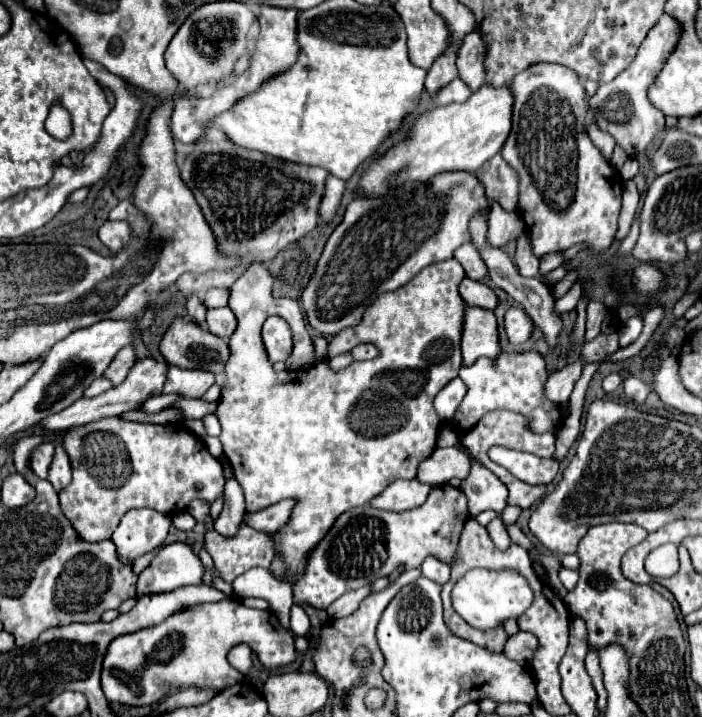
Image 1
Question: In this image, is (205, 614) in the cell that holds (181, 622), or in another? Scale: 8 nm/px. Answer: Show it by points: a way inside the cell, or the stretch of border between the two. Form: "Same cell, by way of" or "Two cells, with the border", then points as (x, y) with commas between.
Same cell, by way of (194, 627)

